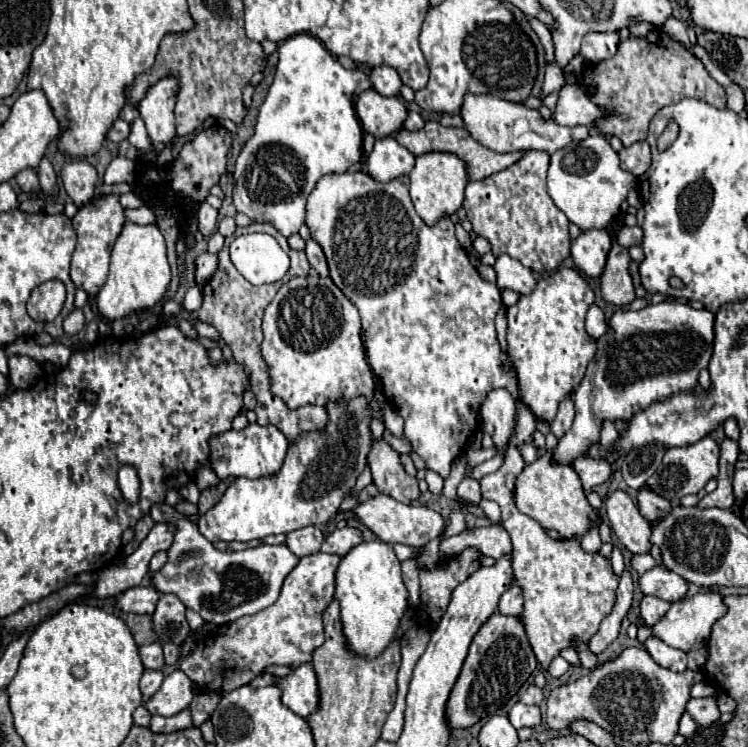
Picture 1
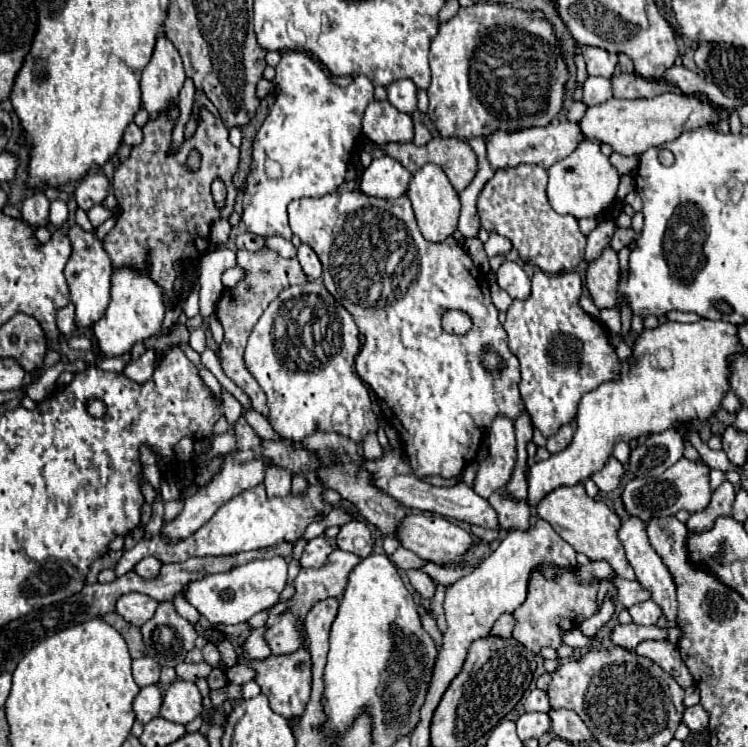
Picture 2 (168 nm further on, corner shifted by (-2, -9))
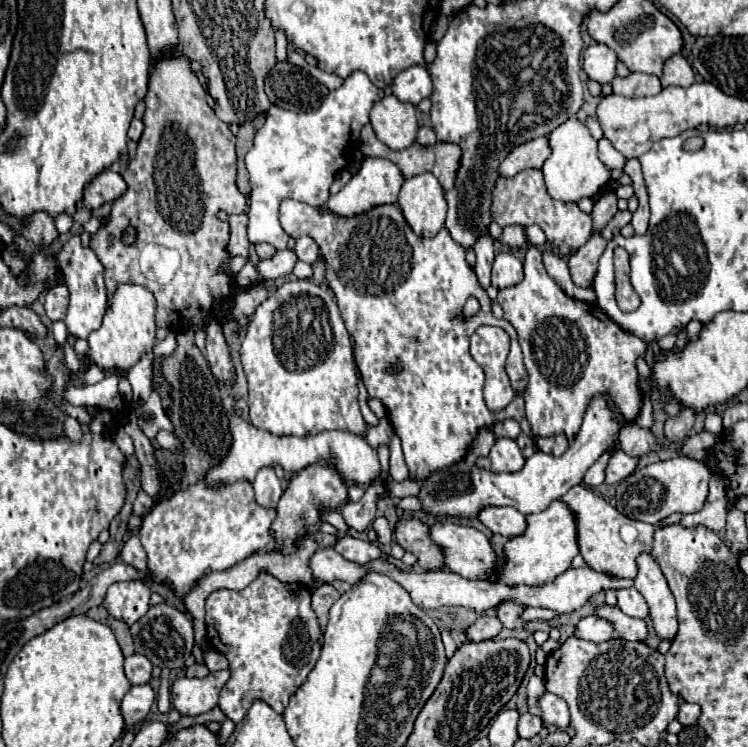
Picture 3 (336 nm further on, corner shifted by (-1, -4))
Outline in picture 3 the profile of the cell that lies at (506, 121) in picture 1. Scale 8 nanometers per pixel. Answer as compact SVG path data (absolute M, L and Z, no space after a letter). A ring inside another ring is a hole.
M534 138L526 144L516 146L500 164L500 176L516 176L526 168L542 168L544 160L550 156L548 138Z

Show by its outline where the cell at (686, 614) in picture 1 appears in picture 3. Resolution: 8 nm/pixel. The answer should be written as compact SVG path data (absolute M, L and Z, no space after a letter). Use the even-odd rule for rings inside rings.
M586 616L576 624L574 636L582 638L582 640L592 640L592 642L606 642L606 640L614 638L614 628L610 622L606 622L602 618Z

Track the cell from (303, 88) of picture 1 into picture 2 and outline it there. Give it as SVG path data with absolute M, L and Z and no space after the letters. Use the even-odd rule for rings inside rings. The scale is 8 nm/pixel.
M285 51L275 73L281 93L253 141L253 163L243 193L243 223L247 231L259 237L281 235L291 239L287 205L299 197L327 195L343 185L351 149L361 135L363 111L375 97L375 87L363 75L357 75L347 87L335 85L319 59L305 51ZM269 161L279 165L279 177L269 175Z

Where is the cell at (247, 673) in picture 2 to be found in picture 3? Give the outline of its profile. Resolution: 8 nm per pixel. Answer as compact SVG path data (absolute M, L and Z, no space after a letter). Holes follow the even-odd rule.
M204 650L204 664L210 672L216 672L216 670L226 670L228 668L228 660L224 654L216 652L216 650Z

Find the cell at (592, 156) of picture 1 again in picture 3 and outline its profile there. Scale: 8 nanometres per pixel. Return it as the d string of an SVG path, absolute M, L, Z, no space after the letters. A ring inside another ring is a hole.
M568 118L556 130L550 132L548 144L552 154L542 166L548 194L562 202L578 202L584 196L596 196L600 188L610 180L610 170L600 162L596 140L590 136L588 128L578 118Z

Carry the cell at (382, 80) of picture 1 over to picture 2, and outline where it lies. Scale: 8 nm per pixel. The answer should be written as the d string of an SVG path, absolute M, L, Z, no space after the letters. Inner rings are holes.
M399 79L387 85L387 99L403 113L413 113L417 109L417 89L409 79Z

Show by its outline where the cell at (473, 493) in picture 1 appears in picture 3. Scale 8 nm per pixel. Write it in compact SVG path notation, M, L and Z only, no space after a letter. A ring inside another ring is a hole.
M498 438L490 450L494 472L518 472L524 464L522 450L510 438Z

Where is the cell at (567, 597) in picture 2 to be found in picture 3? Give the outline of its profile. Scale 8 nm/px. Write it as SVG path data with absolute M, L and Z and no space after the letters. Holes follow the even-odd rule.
M506 602L498 608L498 618L500 622L506 626L506 628L512 628L512 630L520 630L524 628L524 620L520 618L520 612L524 610L524 606L518 606L514 602Z

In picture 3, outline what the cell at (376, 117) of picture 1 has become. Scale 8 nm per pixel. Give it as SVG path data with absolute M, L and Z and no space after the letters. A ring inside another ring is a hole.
M394 94L384 96L378 104L374 104L370 112L370 124L378 140L382 140L388 148L402 150L416 142L416 106L400 102Z

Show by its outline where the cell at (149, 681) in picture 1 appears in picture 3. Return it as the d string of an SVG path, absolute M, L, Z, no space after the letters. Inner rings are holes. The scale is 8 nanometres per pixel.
M148 684L142 686L132 686L128 694L120 700L120 712L126 722L126 730L134 730L150 712L154 704L154 692Z

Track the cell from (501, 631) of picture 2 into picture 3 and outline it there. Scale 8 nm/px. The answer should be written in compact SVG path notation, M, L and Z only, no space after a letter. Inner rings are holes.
M480 616L472 626L466 628L466 636L472 642L482 642L494 638L502 630L502 622L496 616Z

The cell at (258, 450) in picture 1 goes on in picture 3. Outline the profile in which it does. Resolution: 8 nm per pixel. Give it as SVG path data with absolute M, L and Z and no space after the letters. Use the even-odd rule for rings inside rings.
M270 466L260 468L256 478L252 480L252 486L254 486L254 498L256 498L258 506L276 508L276 504L282 496L282 486L280 486L278 476L274 474L274 468L270 468Z

